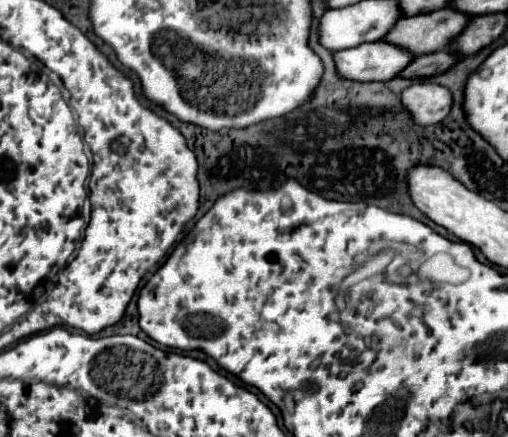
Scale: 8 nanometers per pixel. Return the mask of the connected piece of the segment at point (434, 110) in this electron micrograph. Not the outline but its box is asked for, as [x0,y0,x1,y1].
[403,83,453,127]

